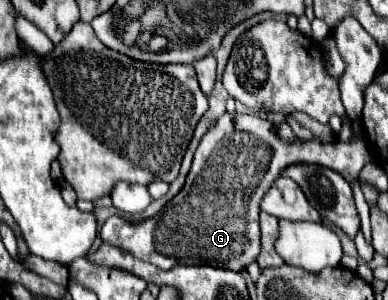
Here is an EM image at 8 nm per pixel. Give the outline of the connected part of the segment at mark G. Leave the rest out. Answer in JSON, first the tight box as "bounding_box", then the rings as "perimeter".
{"bounding_box":[100,113,372,271],"perimeter":[[[224,113],[214,127],[208,129],[208,133],[202,137],[194,161],[190,167],[190,173],[186,177],[186,183],[182,191],[170,199],[154,217],[142,219],[138,223],[126,221],[124,217],[110,217],[100,233],[104,241],[110,241],[132,255],[138,255],[138,259],[146,259],[162,269],[172,269],[176,265],[210,265],[230,271],[244,271],[256,257],[260,255],[260,225],[258,225],[258,213],[260,203],[266,191],[272,187],[272,183],[282,175],[282,171],[290,165],[298,163],[314,163],[328,167],[336,173],[340,173],[346,181],[358,181],[360,169],[372,159],[372,147],[366,139],[354,137],[352,143],[338,141],[336,145],[324,145],[318,139],[304,141],[298,145],[290,145],[274,135],[274,125],[256,117],[256,115],[242,115],[242,113]]]}

